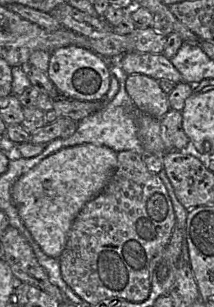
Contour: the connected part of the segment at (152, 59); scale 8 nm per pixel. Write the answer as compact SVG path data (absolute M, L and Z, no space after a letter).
M127 52L118 58L118 64L127 74L144 74L154 80L169 80L174 84L182 82L180 72L162 53Z

